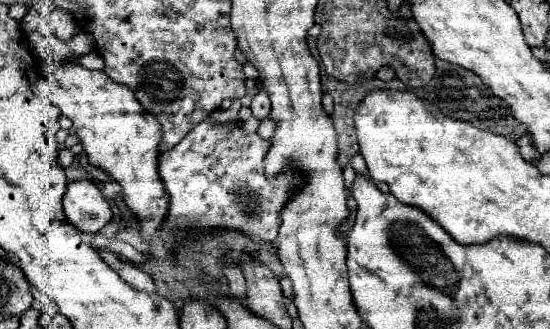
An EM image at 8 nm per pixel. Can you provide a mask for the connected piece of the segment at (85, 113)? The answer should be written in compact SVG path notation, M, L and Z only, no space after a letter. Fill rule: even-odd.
M48 62L44 72L46 76L38 86L72 120L90 162L124 188L124 202L142 222L144 234L158 228L168 212L168 194L158 174L160 124L156 118L136 102L128 86L112 82L104 72L86 70L76 62Z

